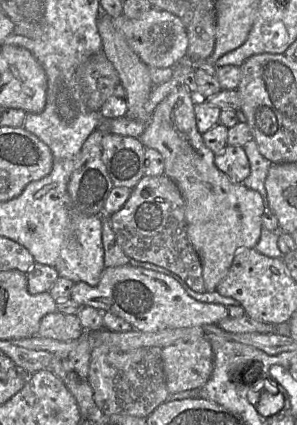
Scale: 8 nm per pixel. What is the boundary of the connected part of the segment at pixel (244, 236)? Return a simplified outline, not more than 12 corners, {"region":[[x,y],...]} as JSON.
{"region":[[184,85],[139,139],[185,201],[206,290],[255,248],[259,192],[215,165]]}

